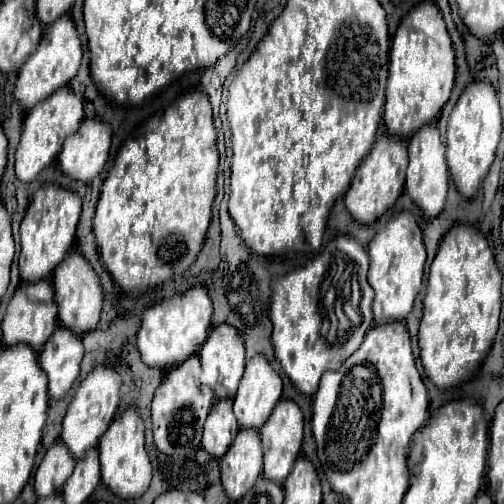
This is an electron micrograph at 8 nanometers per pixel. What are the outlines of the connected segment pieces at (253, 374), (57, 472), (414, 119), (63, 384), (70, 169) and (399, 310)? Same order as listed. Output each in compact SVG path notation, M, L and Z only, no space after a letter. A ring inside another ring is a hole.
M254 356L246 364L240 388L234 396L234 414L240 428L262 428L280 402L282 378L264 356Z
M54 442L46 452L42 464L36 470L36 494L38 498L46 498L46 494L54 494L54 490L62 492L68 476L74 470L74 458L62 442Z
M422 2L400 22L390 48L384 124L388 134L410 138L422 126L438 120L454 88L454 50L444 18L434 2Z
M58 326L38 356L42 370L48 374L48 394L52 400L64 400L72 388L80 374L82 354L82 340L64 326Z
M84 120L80 130L66 138L58 156L60 170L78 182L92 182L104 168L110 152L110 128L100 120Z
M408 212L392 216L370 242L368 254L370 254L368 284L376 292L374 302L372 302L374 324L404 320L408 312L412 310L416 294L420 292L422 276L424 276L424 262L426 262L422 230L418 228L414 216Z

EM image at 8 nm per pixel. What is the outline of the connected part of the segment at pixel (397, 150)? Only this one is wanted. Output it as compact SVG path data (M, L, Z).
M384 136L384 138L376 140L376 144L372 146L372 152L358 166L358 170L352 178L350 190L344 196L346 208L358 224L372 224L390 206L394 206L394 202L398 200L398 196L402 194L402 188L404 188L406 166L408 166L408 150L400 138Z

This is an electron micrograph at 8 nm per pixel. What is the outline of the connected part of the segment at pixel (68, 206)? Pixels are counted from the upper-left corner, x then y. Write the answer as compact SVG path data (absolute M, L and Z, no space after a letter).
M44 184L32 198L26 216L20 226L20 276L24 284L40 282L52 276L54 268L64 260L64 256L74 246L74 230L78 224L80 196L68 190L62 190L54 184Z

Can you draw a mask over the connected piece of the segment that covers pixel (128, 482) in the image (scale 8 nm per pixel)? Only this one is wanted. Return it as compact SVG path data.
M128 408L112 422L112 426L102 436L98 450L100 450L102 482L114 496L130 500L130 498L140 498L148 490L152 480L152 466L144 446L144 422L134 408Z

